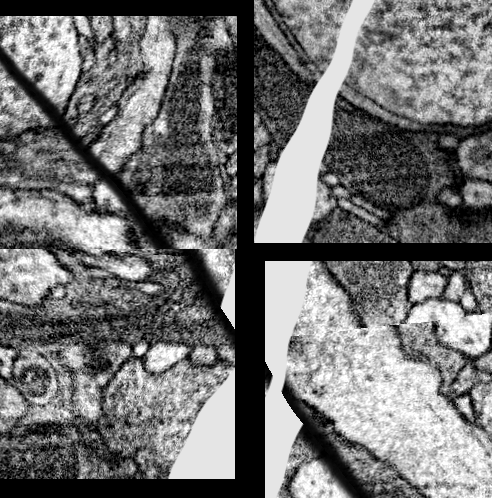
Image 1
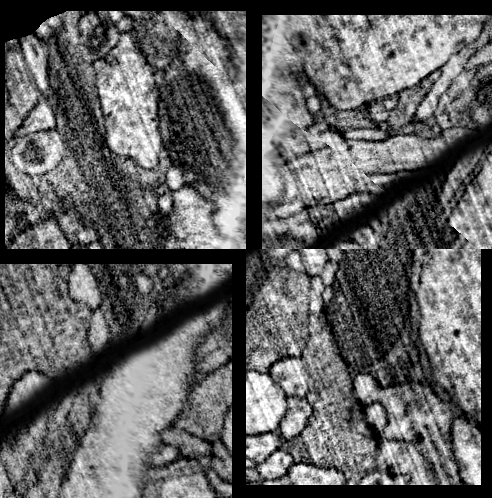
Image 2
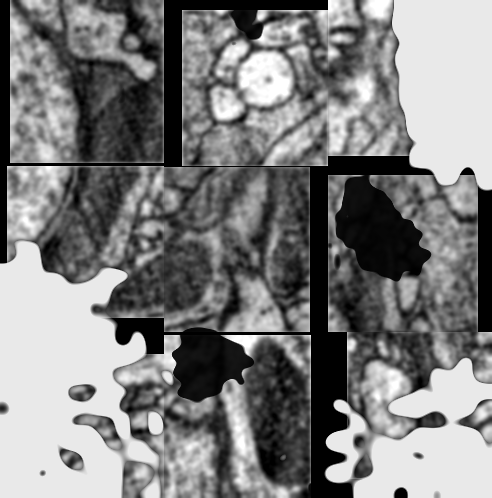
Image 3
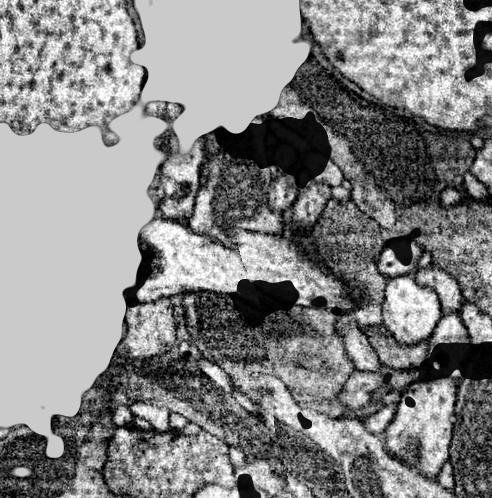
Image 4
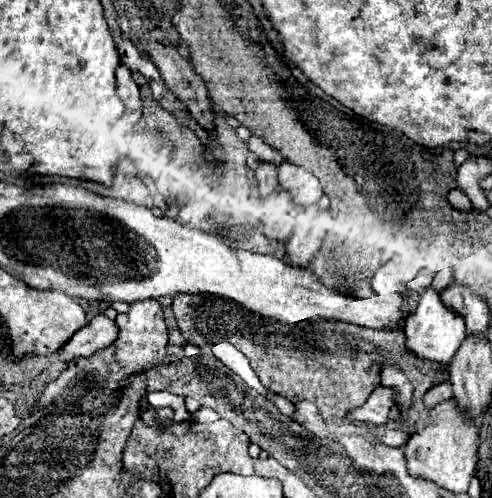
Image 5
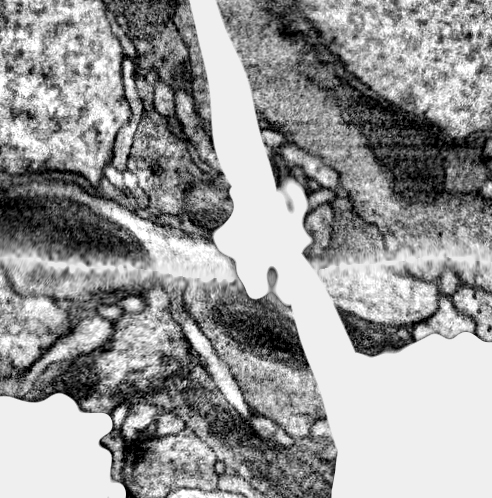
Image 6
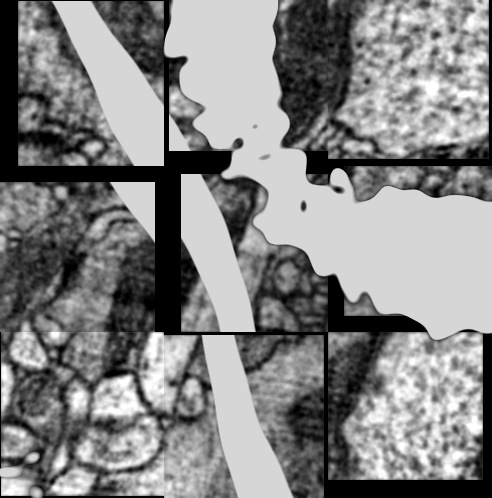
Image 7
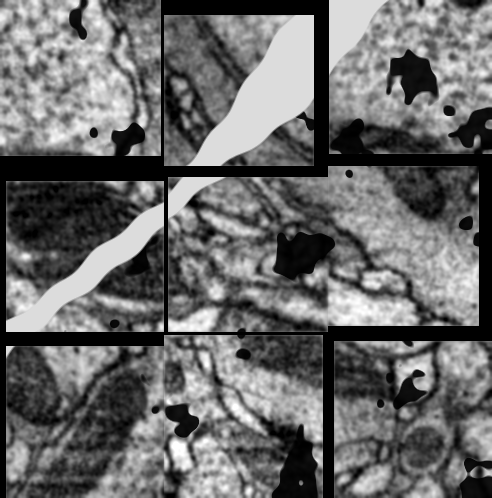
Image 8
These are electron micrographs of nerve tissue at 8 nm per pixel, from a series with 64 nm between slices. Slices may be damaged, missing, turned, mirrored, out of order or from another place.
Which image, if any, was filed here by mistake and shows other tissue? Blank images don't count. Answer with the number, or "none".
none

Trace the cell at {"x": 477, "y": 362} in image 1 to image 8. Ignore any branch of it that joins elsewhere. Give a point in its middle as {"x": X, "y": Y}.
{"x": 305, "y": 385}

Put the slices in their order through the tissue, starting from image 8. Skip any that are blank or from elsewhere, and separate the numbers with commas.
8, 7, 6, 5, 4, 3, 2, 1

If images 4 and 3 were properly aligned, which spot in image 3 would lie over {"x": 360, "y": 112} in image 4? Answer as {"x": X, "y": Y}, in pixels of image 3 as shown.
{"x": 94, "y": 170}

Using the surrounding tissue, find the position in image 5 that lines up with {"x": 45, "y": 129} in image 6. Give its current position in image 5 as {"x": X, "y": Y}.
{"x": 56, "y": 136}

